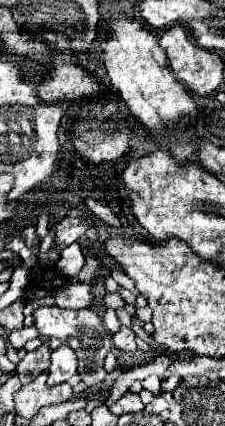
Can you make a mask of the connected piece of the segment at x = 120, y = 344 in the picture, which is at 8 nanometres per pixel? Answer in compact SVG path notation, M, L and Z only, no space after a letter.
M122 327L118 333L112 335L114 347L120 349L120 351L124 351L124 353L132 353L132 355L138 353L138 347L136 347L136 341L134 339L136 339L136 335L128 327Z

